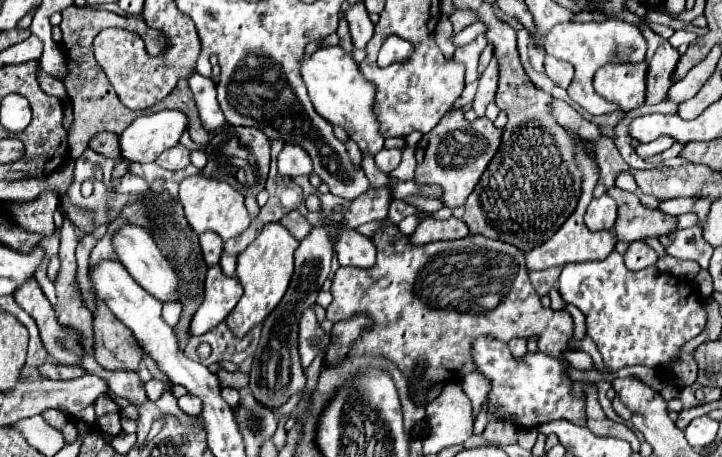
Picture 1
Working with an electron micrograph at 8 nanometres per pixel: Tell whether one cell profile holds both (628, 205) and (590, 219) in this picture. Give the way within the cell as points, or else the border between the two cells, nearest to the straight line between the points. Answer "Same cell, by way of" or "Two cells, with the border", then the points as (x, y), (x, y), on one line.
Two cells, with the border (606, 194), (609, 195), (609, 197), (612, 197), (617, 202), (618, 205), (618, 220), (616, 220), (616, 226), (613, 231)

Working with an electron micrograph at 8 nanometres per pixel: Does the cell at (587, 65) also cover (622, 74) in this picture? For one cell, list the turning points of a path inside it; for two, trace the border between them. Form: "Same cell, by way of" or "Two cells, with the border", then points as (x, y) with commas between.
Two cells, with the border (614, 64), (603, 65), (595, 73), (593, 85), (595, 91), (601, 97), (604, 97), (607, 101), (617, 104), (620, 110)

